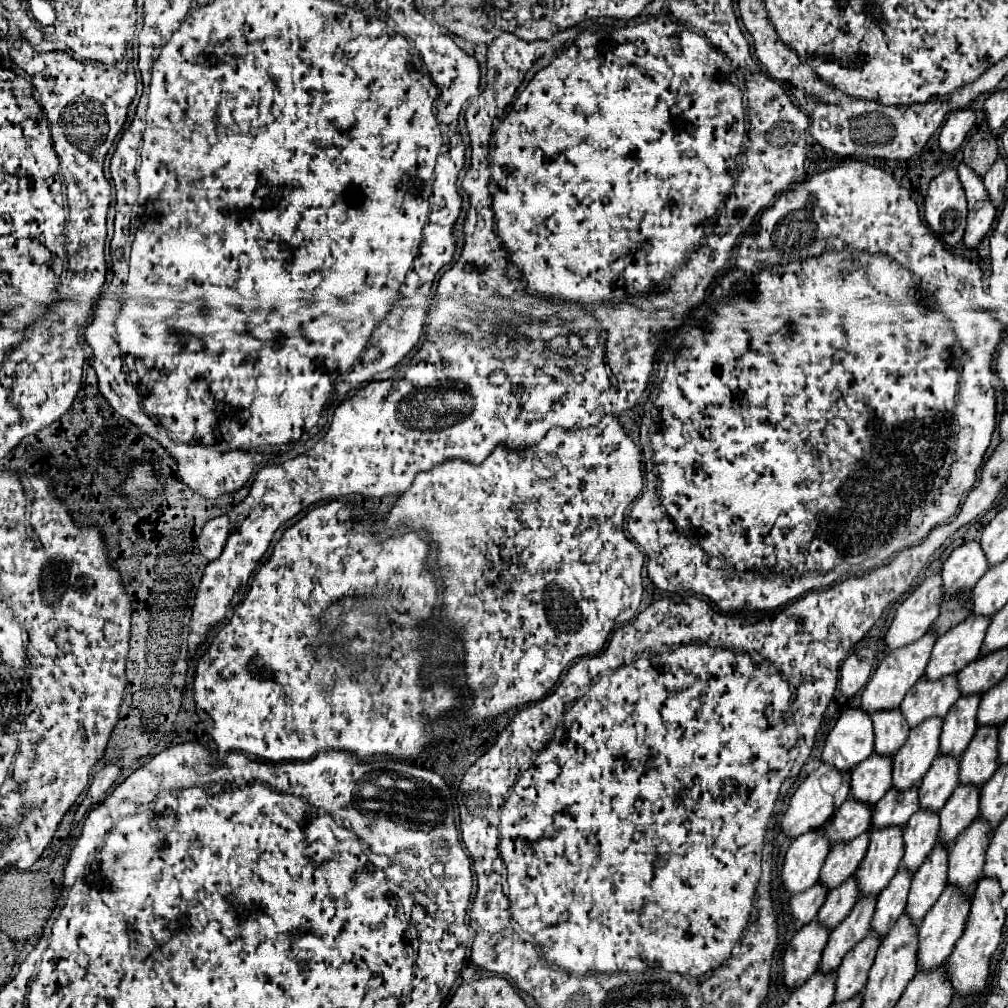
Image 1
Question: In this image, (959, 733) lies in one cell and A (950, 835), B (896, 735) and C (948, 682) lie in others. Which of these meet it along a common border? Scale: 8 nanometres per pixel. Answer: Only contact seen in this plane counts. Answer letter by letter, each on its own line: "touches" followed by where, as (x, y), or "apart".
A: apart
B: apart
C: touches (951, 706)

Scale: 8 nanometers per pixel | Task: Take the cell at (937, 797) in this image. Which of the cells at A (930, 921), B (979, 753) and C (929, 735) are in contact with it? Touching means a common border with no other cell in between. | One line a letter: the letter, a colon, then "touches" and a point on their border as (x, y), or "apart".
A: apart
B: touches (958, 769)
C: touches (928, 768)

